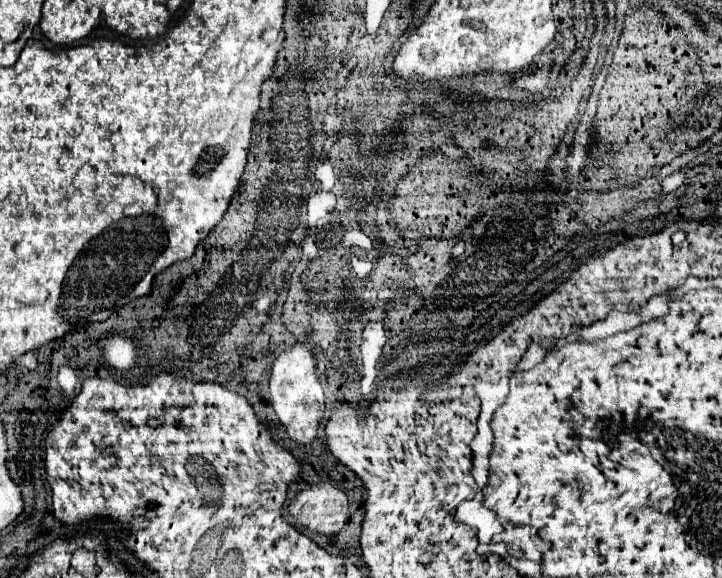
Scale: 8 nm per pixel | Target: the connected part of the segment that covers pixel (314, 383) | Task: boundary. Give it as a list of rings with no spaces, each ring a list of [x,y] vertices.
[[[308,341],[288,347],[274,361],[272,377],[270,377],[270,403],[272,403],[280,423],[284,425],[288,439],[292,439],[302,449],[310,447],[312,441],[316,439],[318,427],[324,421],[324,405],[326,405],[324,389],[322,389],[316,369],[314,369],[316,367],[314,347],[316,345],[312,345]]]

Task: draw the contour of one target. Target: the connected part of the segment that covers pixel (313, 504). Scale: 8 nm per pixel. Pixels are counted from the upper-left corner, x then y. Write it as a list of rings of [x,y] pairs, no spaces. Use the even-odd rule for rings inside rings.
[[[308,483],[288,505],[288,513],[306,529],[336,535],[348,521],[346,491],[328,483]]]

